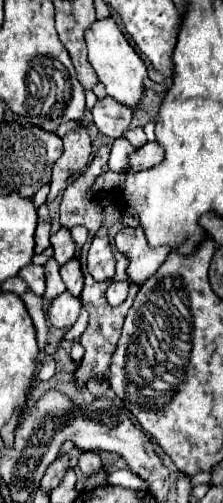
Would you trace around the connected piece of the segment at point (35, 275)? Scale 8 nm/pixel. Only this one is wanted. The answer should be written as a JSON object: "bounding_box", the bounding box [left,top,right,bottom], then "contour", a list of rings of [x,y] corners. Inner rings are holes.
{"bounding_box":[18,265,44,295],"contour":[[[26,265],[20,273],[18,273],[26,283],[28,283],[28,287],[34,291],[34,293],[38,293],[38,295],[42,295],[44,293],[44,267],[42,265]]]}

